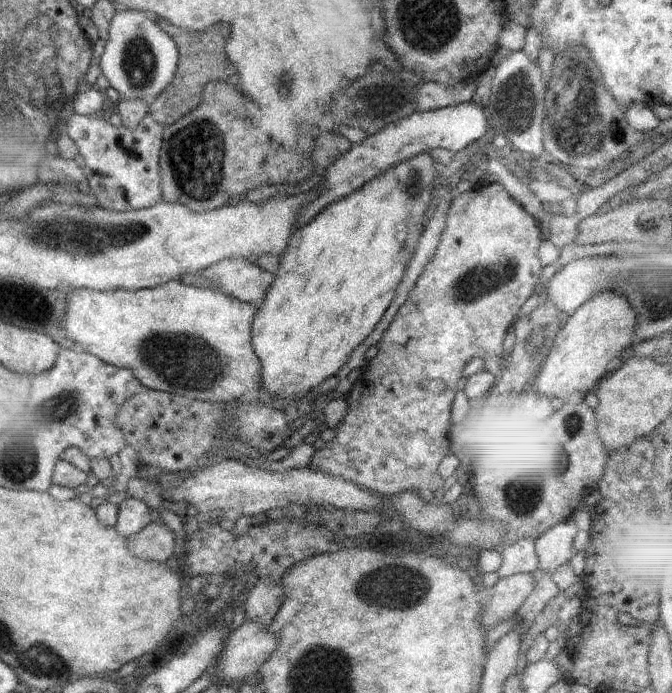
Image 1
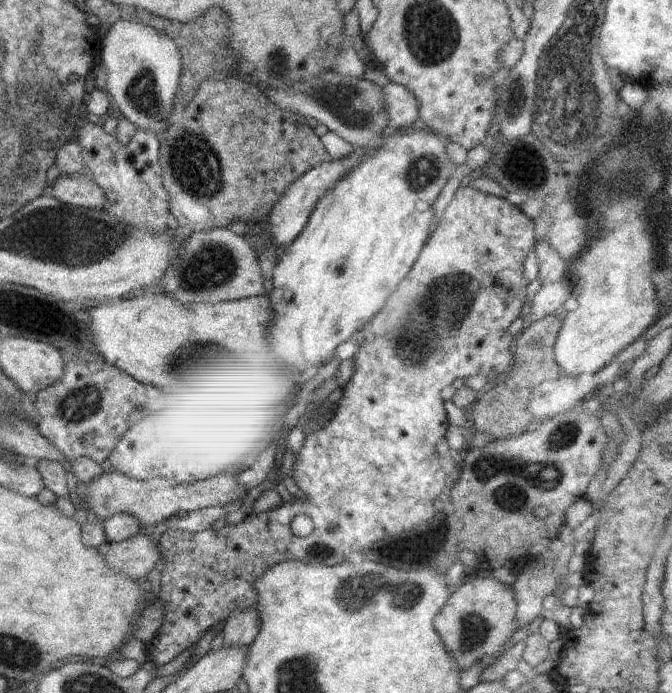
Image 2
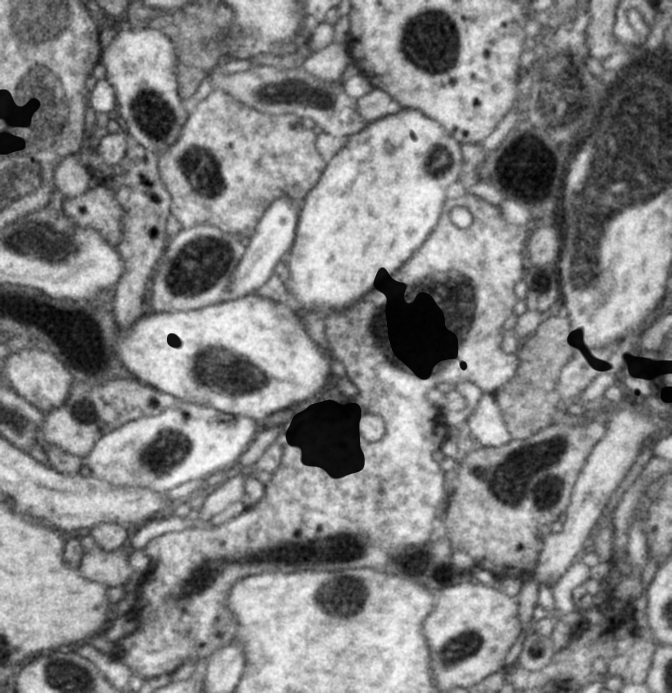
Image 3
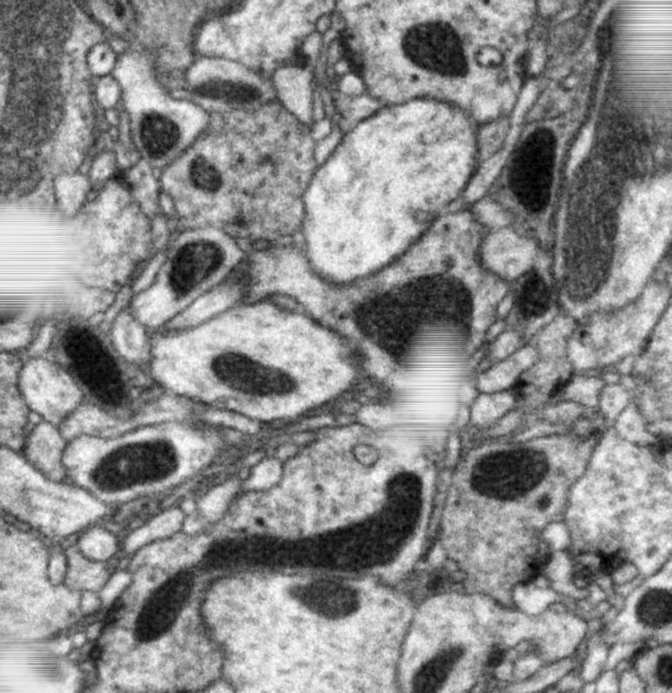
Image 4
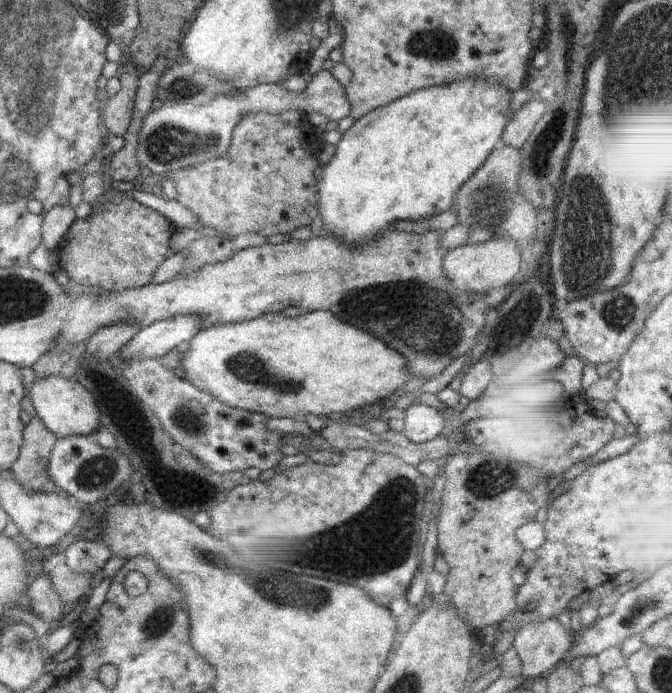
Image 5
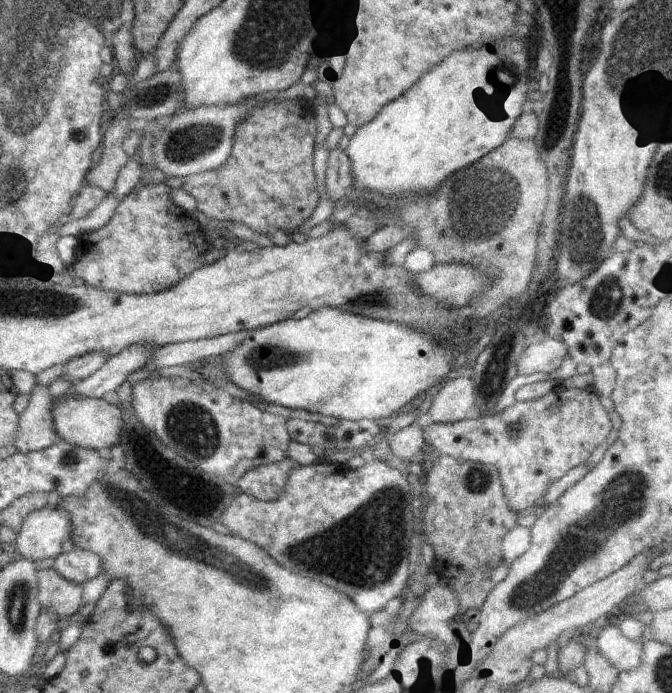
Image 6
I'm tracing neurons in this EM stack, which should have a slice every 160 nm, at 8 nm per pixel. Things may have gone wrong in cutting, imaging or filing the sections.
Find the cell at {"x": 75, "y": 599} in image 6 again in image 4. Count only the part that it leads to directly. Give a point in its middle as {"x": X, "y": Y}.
{"x": 81, "y": 575}

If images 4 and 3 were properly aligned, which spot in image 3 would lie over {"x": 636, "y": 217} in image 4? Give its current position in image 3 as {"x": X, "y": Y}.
{"x": 636, "y": 217}

